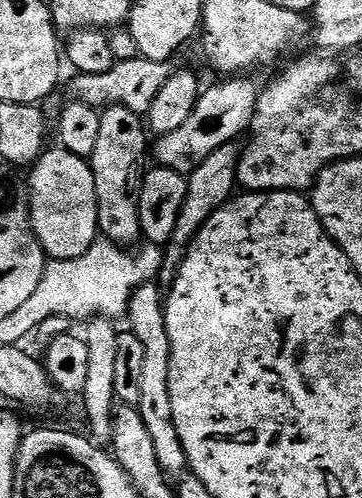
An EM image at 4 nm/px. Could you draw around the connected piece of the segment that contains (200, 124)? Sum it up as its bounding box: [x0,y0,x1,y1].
[153,76,261,176]

